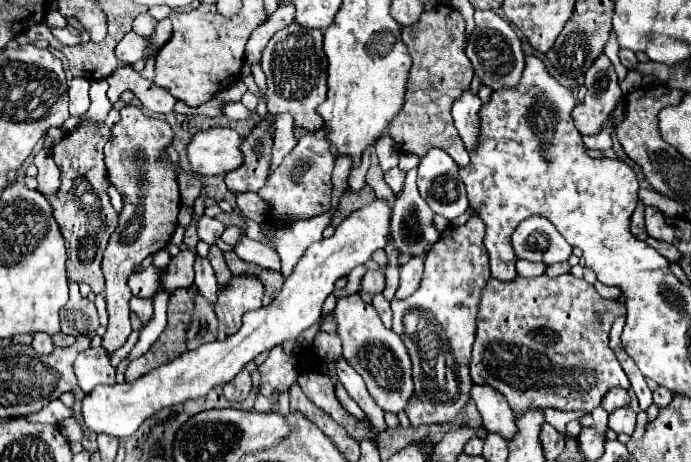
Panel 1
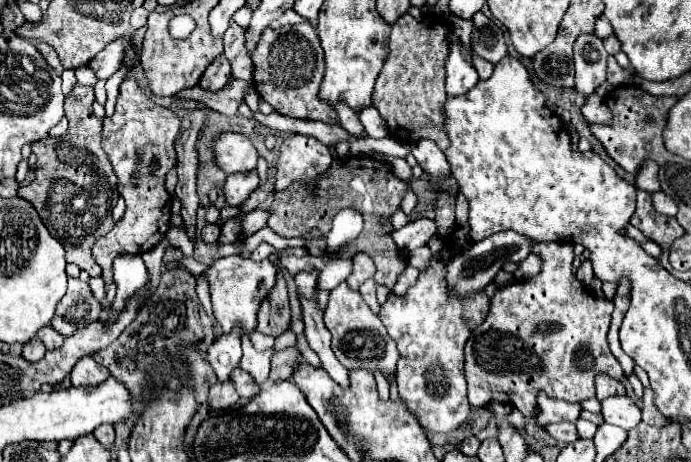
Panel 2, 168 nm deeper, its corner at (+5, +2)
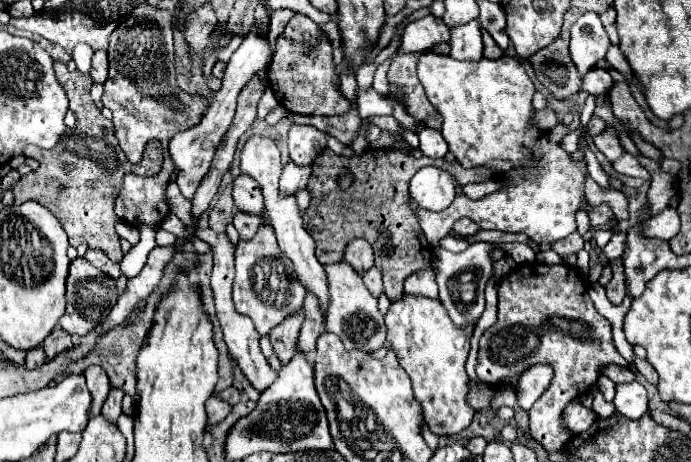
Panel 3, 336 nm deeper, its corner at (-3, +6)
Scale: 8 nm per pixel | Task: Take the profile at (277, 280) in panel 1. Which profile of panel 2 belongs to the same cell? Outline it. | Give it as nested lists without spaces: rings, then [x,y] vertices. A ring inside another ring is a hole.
[[[278,272],[276,288],[270,292],[270,296],[262,302],[262,308],[258,312],[258,326],[256,330],[262,334],[268,334],[272,338],[280,336],[290,328],[290,302],[288,302],[288,290],[282,274]]]

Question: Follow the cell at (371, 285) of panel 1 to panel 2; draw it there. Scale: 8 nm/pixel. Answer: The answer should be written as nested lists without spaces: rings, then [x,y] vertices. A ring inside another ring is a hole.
[[[356,252],[354,258],[352,258],[352,262],[354,262],[354,270],[352,270],[352,274],[348,276],[346,282],[348,282],[350,288],[358,290],[364,280],[368,280],[368,278],[374,276],[376,266],[374,266],[372,258],[370,258],[366,252]]]

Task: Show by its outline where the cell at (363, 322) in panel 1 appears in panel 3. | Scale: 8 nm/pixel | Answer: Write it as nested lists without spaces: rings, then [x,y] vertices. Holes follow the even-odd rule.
[[[346,262],[326,266],[328,286],[330,286],[330,308],[326,314],[326,332],[334,332],[348,350],[376,352],[386,342],[386,324],[384,316],[378,310],[378,300],[370,296],[370,290],[364,286],[362,276],[354,274],[354,270]]]

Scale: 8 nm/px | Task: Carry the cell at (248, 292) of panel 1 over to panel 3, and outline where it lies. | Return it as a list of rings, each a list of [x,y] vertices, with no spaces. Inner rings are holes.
[[[260,226],[258,234],[252,240],[240,240],[236,246],[236,278],[232,300],[238,314],[248,316],[256,330],[264,336],[276,324],[280,324],[288,314],[302,308],[306,290],[294,276],[294,268],[286,256],[282,256],[276,236],[270,226]]]

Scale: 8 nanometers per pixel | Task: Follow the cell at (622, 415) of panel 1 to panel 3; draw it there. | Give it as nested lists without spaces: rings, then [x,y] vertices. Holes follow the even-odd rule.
[[[636,380],[630,384],[618,384],[616,386],[616,396],[614,396],[614,406],[616,410],[630,418],[630,420],[640,420],[648,412],[648,394],[642,384]]]

